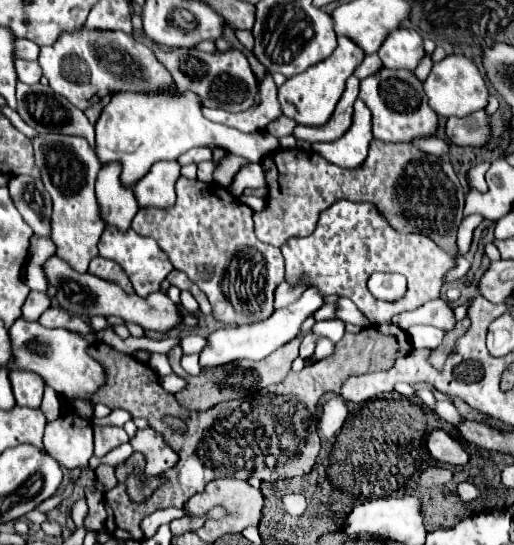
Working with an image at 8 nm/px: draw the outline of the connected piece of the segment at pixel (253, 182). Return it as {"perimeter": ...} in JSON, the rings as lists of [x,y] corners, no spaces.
{"perimeter":[[[246,164],[242,166],[232,184],[228,186],[228,190],[240,198],[240,194],[246,190],[246,188],[264,188],[266,186],[266,180],[264,180],[264,174],[262,174],[262,166],[260,164]]]}

